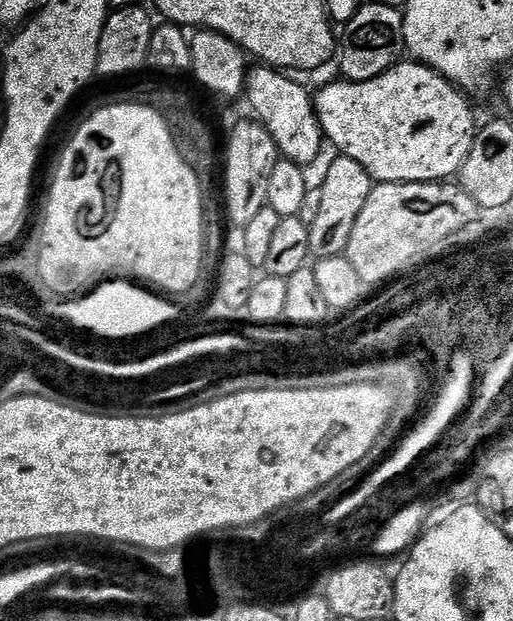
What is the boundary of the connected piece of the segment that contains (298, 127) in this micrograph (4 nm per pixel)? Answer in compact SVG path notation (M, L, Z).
M254 66L246 73L244 100L250 103L253 119L265 126L275 139L279 153L285 159L303 166L310 163L322 152L324 137L322 127L314 114L314 98L311 89L297 84L293 75L269 66Z

